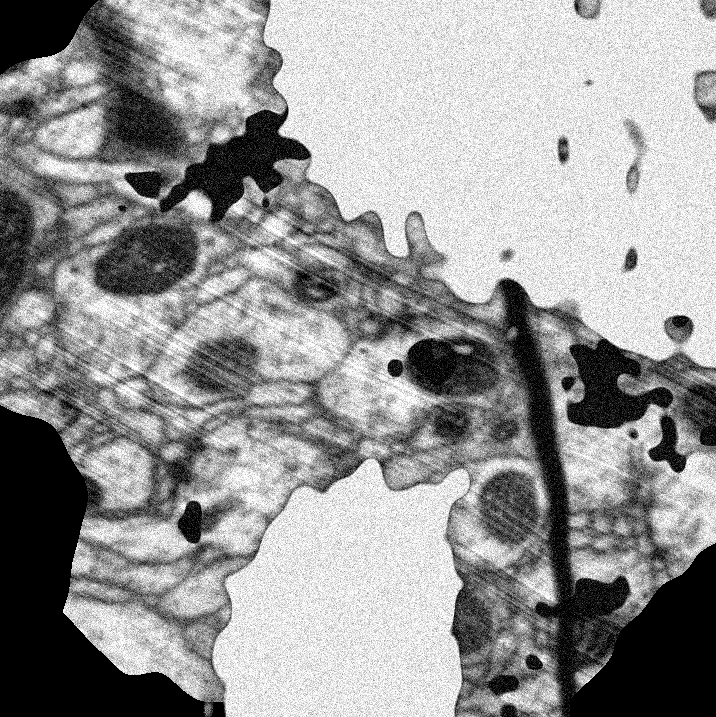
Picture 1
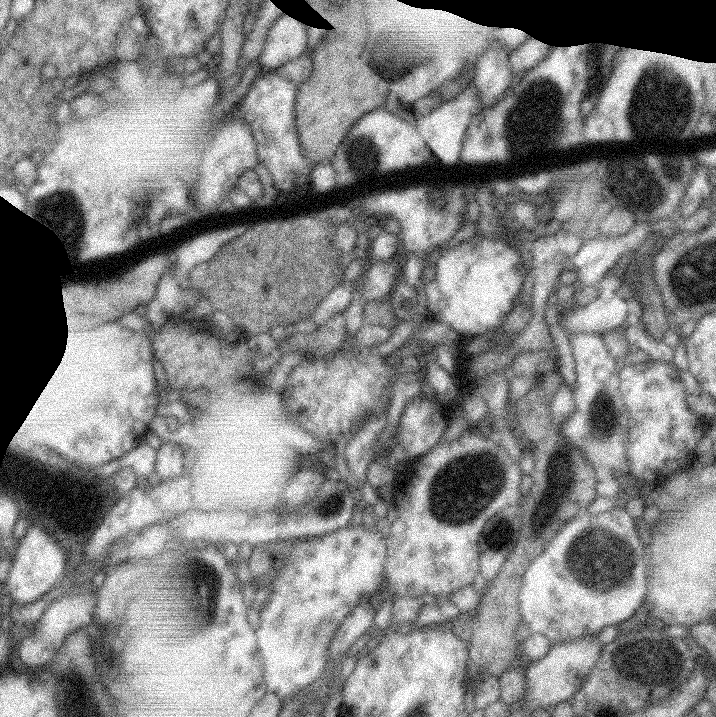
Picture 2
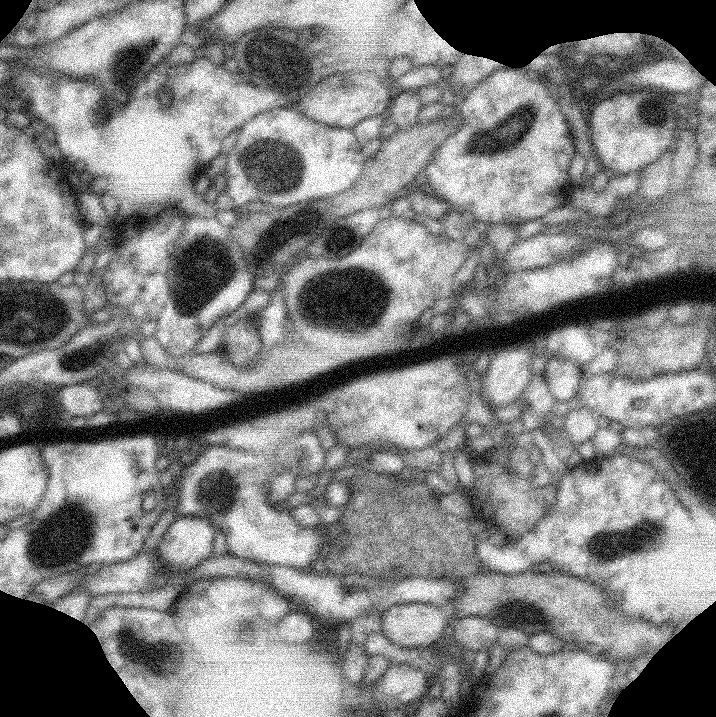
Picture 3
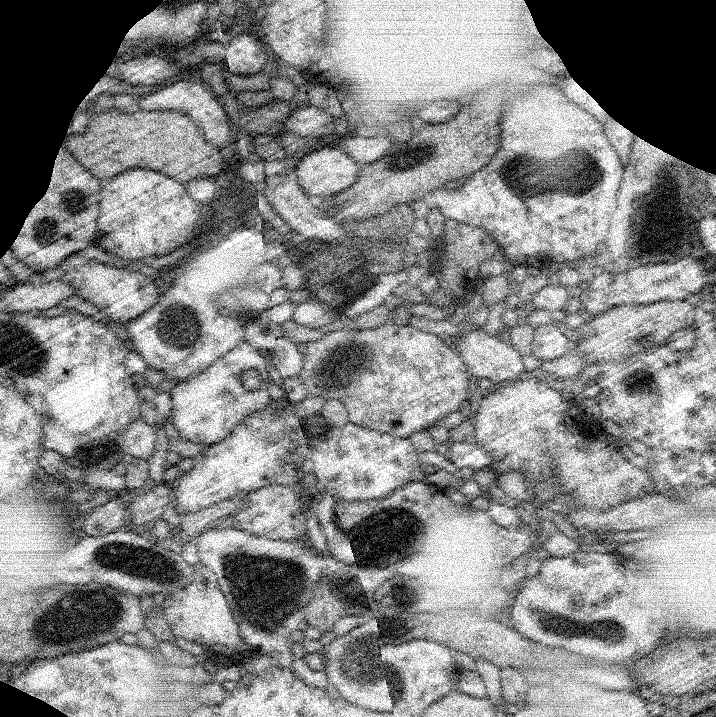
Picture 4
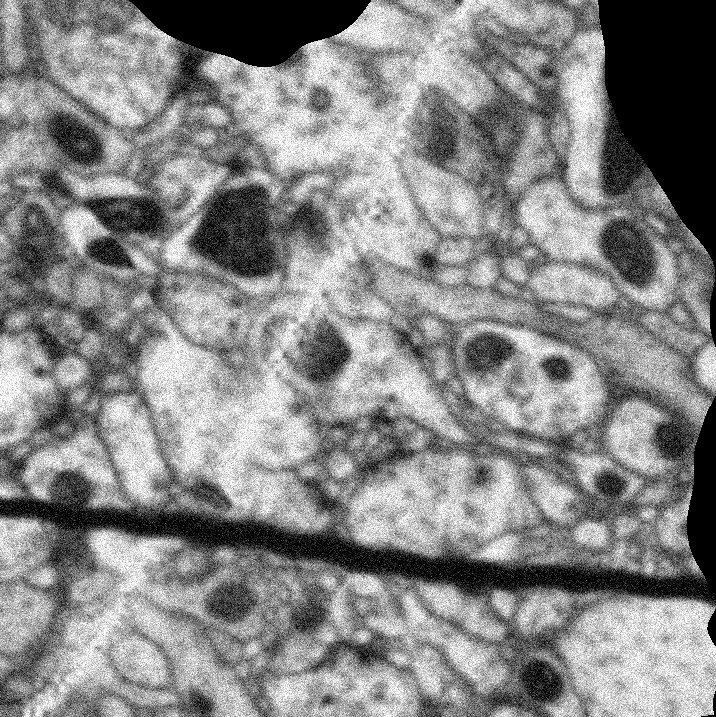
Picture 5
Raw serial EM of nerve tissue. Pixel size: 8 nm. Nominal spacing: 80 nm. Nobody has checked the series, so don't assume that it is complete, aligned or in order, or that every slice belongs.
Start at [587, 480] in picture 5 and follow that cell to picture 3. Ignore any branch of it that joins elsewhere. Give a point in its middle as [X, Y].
[655, 180]

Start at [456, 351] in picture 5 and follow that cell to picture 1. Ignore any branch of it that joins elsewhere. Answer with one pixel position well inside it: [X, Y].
[248, 478]

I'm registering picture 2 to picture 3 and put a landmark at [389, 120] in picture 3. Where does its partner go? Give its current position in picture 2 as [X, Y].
[522, 665]

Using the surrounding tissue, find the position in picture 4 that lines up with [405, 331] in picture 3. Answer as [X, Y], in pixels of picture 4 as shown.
[434, 491]

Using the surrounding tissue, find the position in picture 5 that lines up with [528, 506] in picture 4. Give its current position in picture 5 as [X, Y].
[430, 443]

